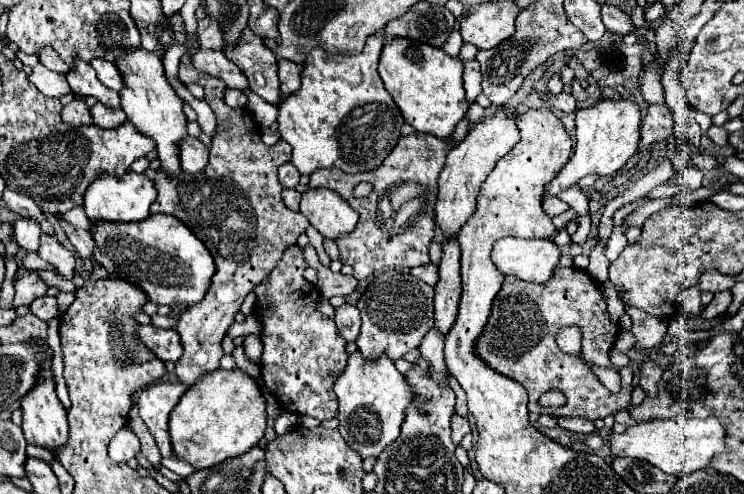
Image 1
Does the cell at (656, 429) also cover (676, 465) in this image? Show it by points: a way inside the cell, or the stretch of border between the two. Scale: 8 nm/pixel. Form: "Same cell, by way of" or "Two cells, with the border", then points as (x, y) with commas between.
Same cell, by way of (670, 457)

